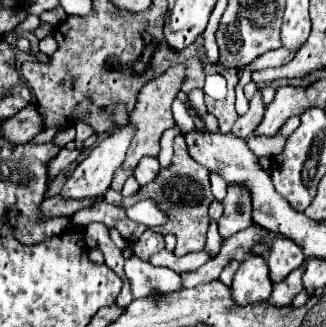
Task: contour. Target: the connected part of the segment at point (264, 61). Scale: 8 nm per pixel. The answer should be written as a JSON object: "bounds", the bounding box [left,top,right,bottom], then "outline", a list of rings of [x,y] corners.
{"bounds":[252,47,296,69],"outline":[[[286,47],[268,51],[264,55],[260,55],[256,61],[252,61],[254,69],[264,69],[264,67],[280,67],[284,63],[288,63],[288,59],[292,59],[292,55],[296,55],[296,51],[288,51]]]}

